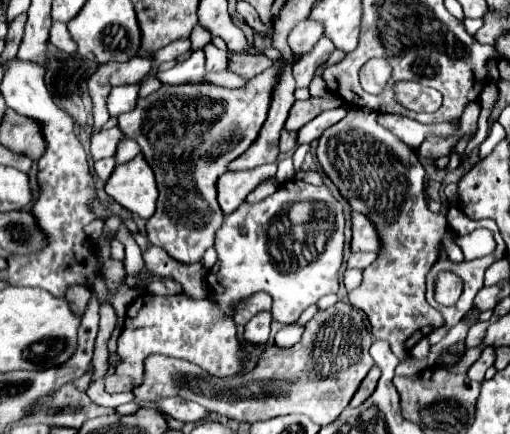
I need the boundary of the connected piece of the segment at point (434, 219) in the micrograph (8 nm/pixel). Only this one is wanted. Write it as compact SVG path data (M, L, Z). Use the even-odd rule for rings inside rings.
M351 108L349 114L337 122L333 128L327 128L317 146L317 158L323 172L329 180L337 186L339 194L347 200L351 210L365 214L381 240L381 250L377 252L377 260L363 270L363 284L359 290L349 292L351 306L363 310L369 318L371 332L377 340L385 340L391 344L391 350L397 354L399 360L409 358L409 350L427 334L441 326L441 314L431 308L425 300L425 276L437 260L437 244L443 240L447 232L447 220L441 214L433 214L421 194L425 170L415 156L413 148L393 136L389 130L375 122L377 112Z

